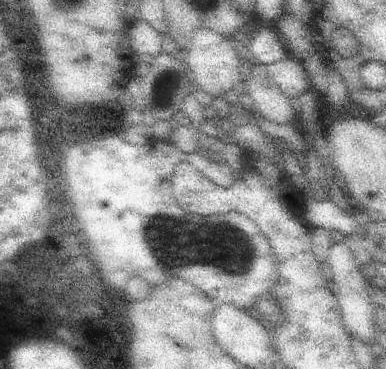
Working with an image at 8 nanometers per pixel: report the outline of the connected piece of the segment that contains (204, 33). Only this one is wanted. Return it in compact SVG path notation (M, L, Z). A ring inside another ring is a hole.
M203 28L191 32L191 42L184 62L190 70L195 87L210 93L213 97L223 96L233 88L241 87L240 65L242 58L234 49L235 41L213 30Z

